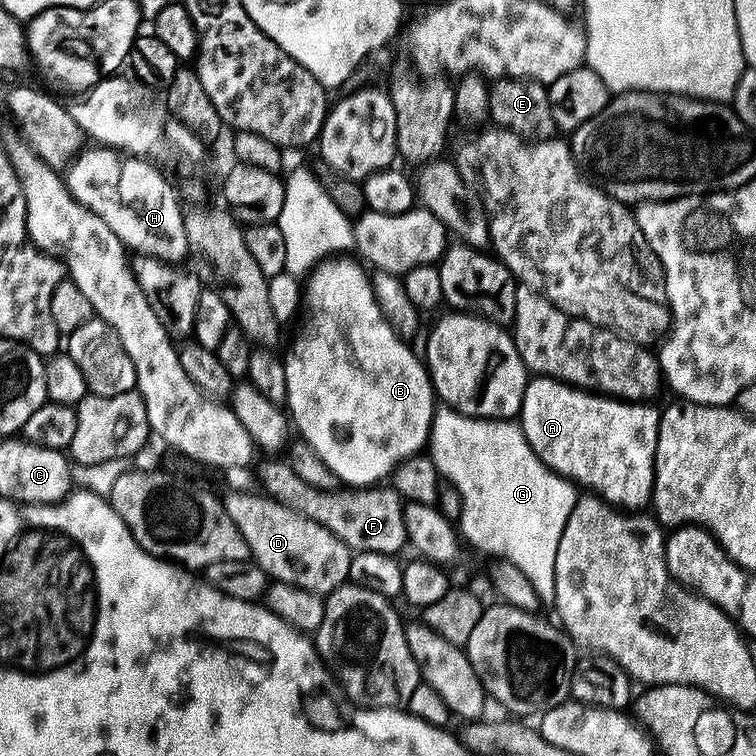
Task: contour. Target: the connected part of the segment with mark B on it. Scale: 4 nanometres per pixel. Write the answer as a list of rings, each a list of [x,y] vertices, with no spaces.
[[[336,254],[331,258],[323,259],[306,276],[306,283],[302,288],[302,319],[299,321],[300,329],[296,332],[296,337],[292,340],[292,349],[288,356],[283,357],[284,369],[286,370],[286,394],[288,403],[286,411],[291,423],[298,431],[299,439],[304,440],[315,450],[318,458],[330,466],[330,470],[336,475],[340,482],[380,482],[383,478],[391,477],[392,471],[400,465],[403,460],[423,453],[425,451],[428,435],[432,429],[432,416],[438,407],[438,397],[432,390],[432,380],[428,377],[428,370],[425,361],[419,355],[416,356],[408,349],[409,345],[401,340],[398,333],[382,318],[382,310],[378,310],[378,302],[374,298],[372,281],[369,273],[364,273],[363,263],[355,264],[352,260],[347,260],[348,256]]]

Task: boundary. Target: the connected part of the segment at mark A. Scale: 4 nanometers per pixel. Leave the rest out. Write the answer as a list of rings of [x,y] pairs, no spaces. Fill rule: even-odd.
[[[549,376],[529,379],[518,423],[526,442],[547,467],[621,510],[649,507],[656,477],[659,407],[597,394]]]

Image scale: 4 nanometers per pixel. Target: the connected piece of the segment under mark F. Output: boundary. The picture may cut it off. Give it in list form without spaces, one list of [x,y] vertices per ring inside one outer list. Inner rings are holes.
[[[264,458],[260,465],[257,463],[256,476],[260,479],[259,487],[267,495],[273,496],[280,504],[290,506],[290,510],[298,510],[298,514],[306,514],[306,518],[314,518],[318,526],[326,526],[330,534],[334,534],[347,548],[357,552],[381,552],[387,556],[400,554],[408,544],[408,534],[406,532],[406,518],[404,517],[405,501],[391,486],[337,486],[335,488],[319,488],[310,482],[305,482],[303,478],[298,478],[294,474],[292,467],[288,465],[284,458]]]

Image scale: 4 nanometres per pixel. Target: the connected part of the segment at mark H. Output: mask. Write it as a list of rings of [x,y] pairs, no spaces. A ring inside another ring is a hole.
[[[88,147],[71,157],[68,172],[63,173],[64,182],[73,198],[98,214],[102,222],[114,230],[125,249],[169,262],[183,261],[183,256],[187,257],[189,250],[182,200],[177,189],[175,192],[171,182],[156,169],[159,167],[147,158],[115,148]]]

